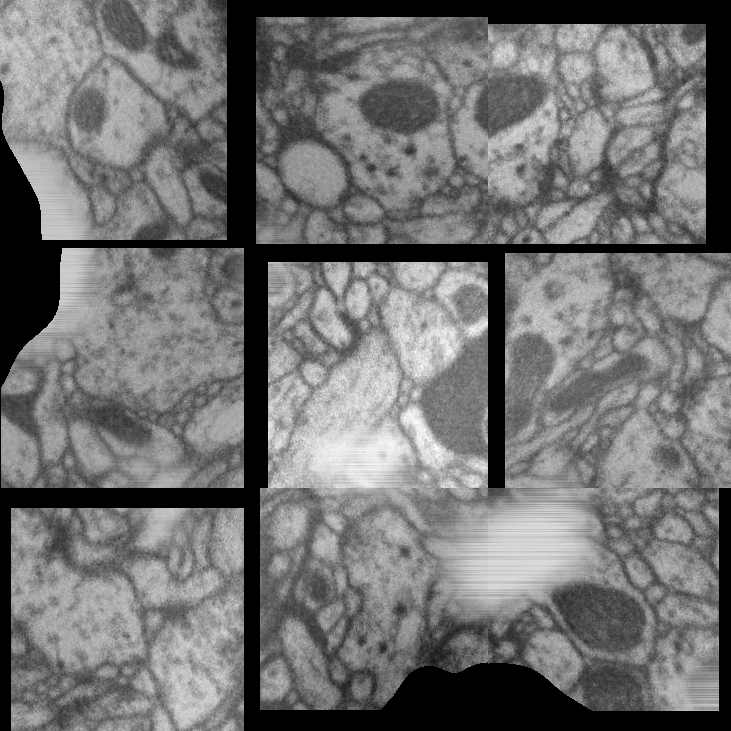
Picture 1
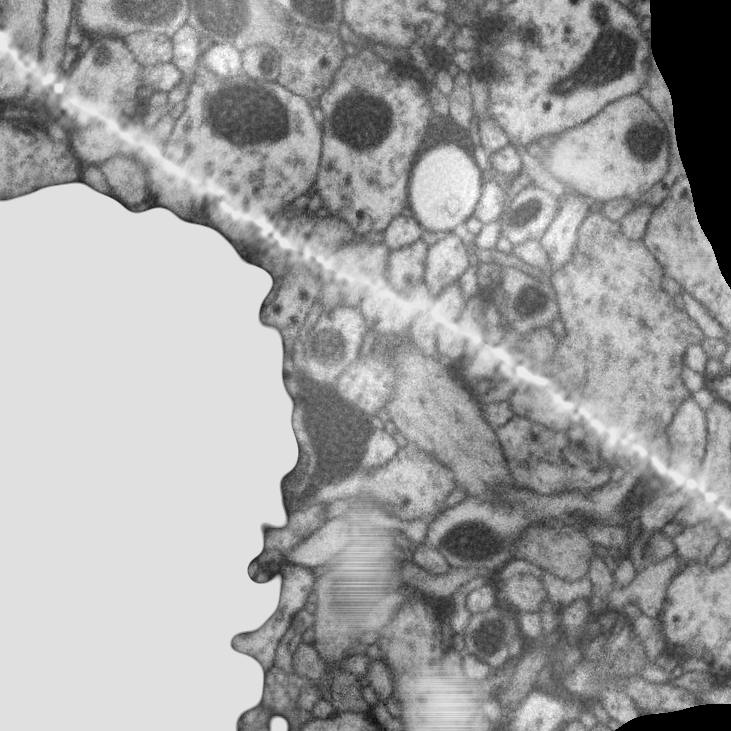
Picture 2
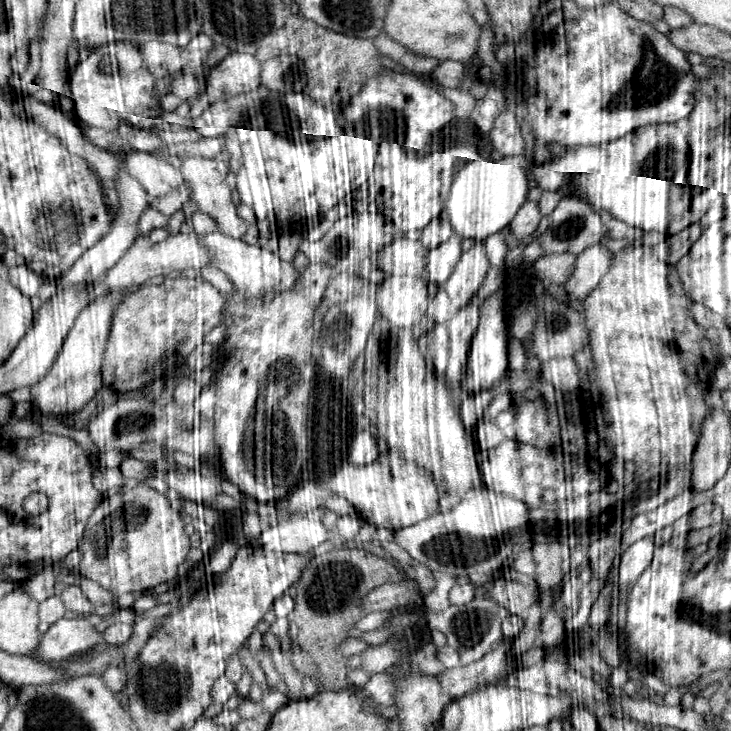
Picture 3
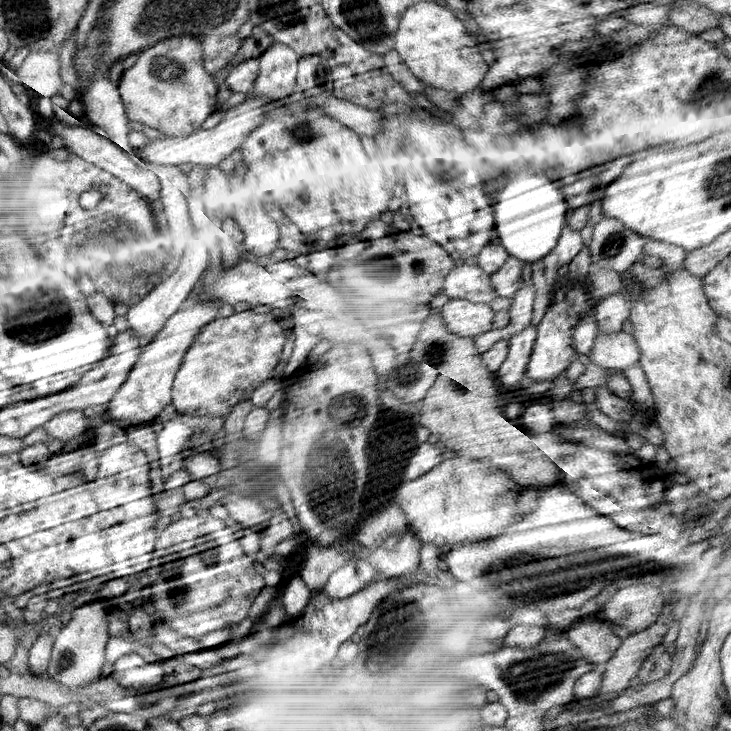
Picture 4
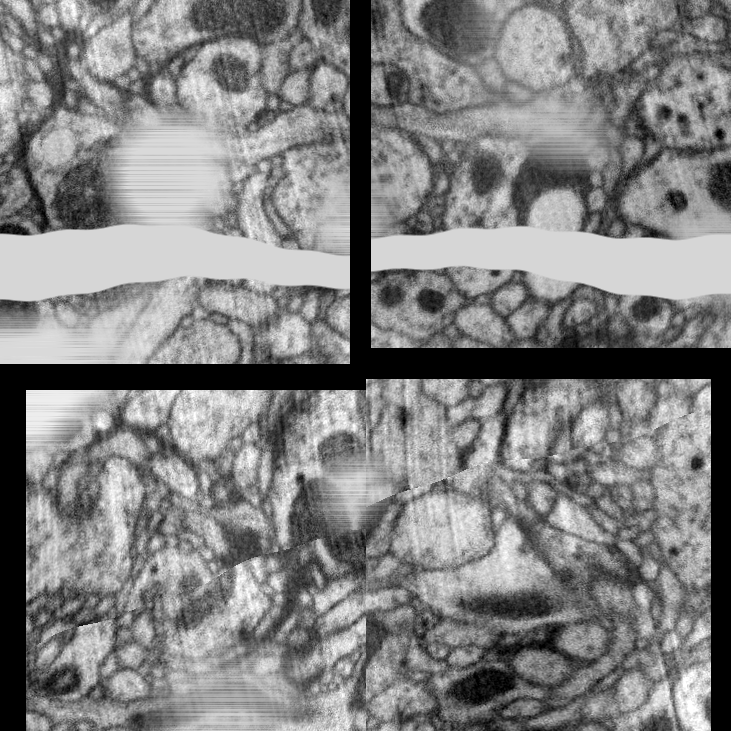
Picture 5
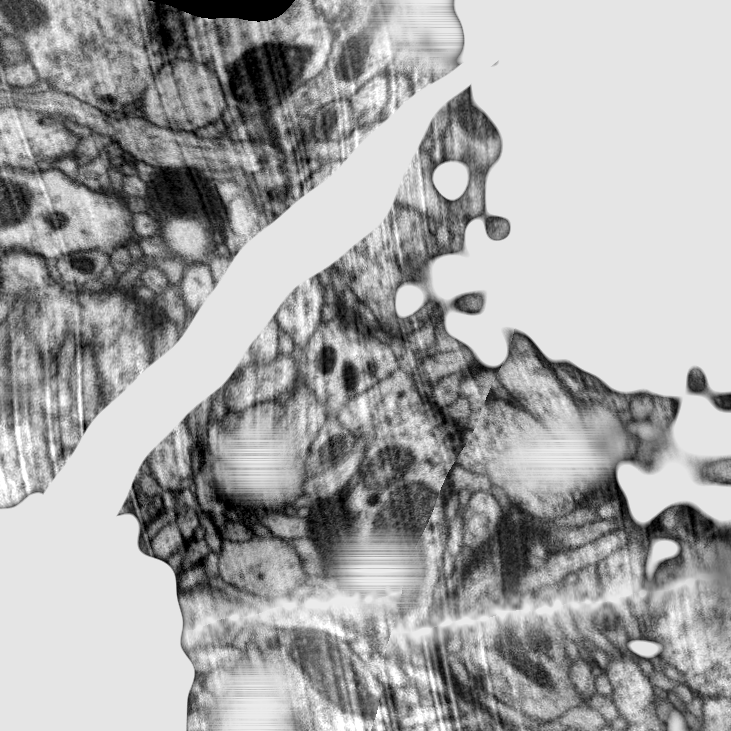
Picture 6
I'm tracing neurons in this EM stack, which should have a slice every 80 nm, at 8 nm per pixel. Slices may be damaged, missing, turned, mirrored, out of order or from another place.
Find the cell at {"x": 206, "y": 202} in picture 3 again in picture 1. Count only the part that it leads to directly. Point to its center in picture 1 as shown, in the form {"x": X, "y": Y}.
{"x": 586, "y": 144}

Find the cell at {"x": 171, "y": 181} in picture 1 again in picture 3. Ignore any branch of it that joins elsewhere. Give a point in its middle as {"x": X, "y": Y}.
{"x": 593, "y": 264}

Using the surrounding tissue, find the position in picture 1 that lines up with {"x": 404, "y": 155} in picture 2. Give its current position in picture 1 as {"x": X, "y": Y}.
{"x": 352, "y": 143}

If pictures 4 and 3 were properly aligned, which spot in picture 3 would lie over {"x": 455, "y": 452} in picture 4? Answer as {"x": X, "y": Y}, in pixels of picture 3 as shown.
{"x": 394, "y": 442}

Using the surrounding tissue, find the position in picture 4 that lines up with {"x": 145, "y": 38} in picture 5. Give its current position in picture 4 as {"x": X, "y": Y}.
{"x": 77, "y": 59}

